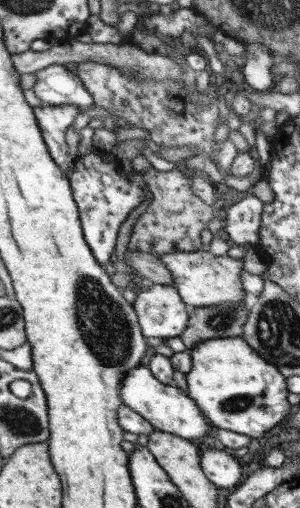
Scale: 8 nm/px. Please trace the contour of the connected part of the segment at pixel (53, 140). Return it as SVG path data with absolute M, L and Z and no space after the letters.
M42 104L34 110L44 133L49 153L69 177L77 158L72 158L69 154L69 146L67 146L65 136L67 136L69 126L73 126L75 118L81 115L81 108L73 104L60 106Z

